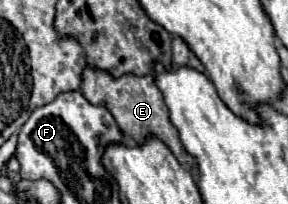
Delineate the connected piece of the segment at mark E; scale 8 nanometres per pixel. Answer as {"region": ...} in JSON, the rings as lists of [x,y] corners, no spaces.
{"region":[[[86,66],[82,70],[82,86],[80,86],[80,90],[82,90],[82,94],[86,96],[88,102],[102,104],[102,106],[106,106],[110,110],[110,114],[114,116],[116,124],[120,126],[120,132],[124,134],[124,138],[144,142],[144,138],[148,134],[154,134],[174,152],[174,156],[180,160],[182,166],[186,166],[188,170],[194,170],[194,158],[190,154],[186,154],[186,150],[182,148],[182,144],[178,140],[178,132],[174,132],[174,126],[170,124],[168,108],[164,104],[162,92],[154,84],[152,74],[146,74],[146,76],[124,74],[120,78],[114,78],[106,70]]]}

